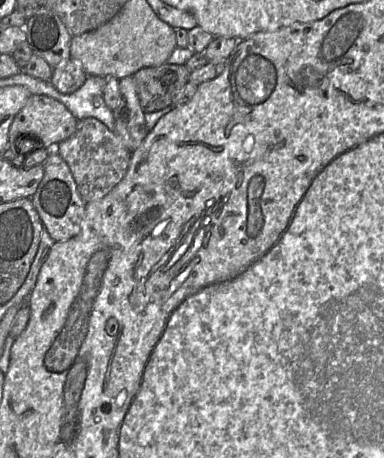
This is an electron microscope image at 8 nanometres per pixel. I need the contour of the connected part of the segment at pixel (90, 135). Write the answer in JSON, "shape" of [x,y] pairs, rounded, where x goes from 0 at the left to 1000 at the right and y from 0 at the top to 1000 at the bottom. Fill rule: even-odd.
{"shape":[[[240,255],[203,262],[195,288],[156,310],[141,330],[177,358],[203,417],[227,445],[273,428],[320,391],[341,345],[341,330],[318,303]]]}

